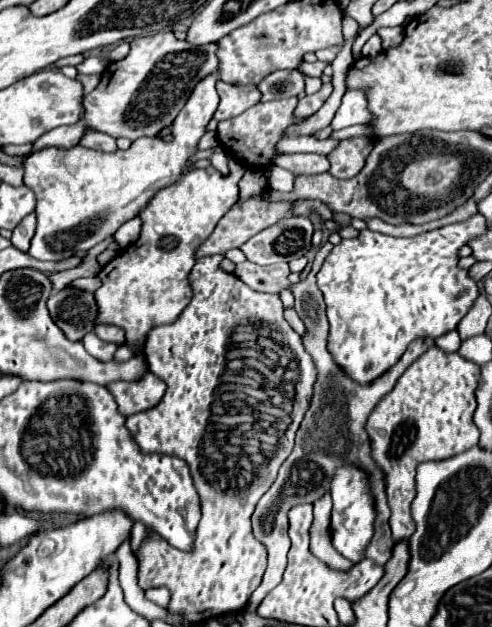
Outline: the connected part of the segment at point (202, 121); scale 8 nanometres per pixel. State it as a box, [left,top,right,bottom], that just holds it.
[23,72,219,262]

